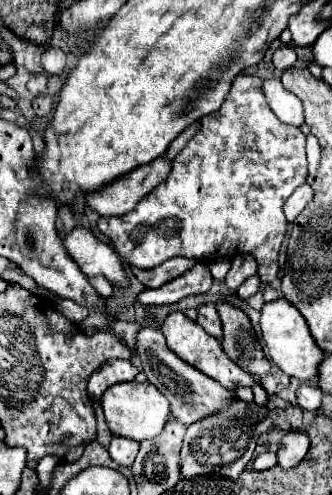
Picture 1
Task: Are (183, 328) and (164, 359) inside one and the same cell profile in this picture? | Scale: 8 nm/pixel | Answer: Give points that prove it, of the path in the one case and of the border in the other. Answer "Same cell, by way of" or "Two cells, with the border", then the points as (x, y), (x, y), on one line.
Two cells, with the border (159, 327), (165, 336), (167, 347), (179, 359), (183, 359), (185, 363), (189, 363), (190, 366), (195, 367), (202, 374), (215, 379), (215, 381)

